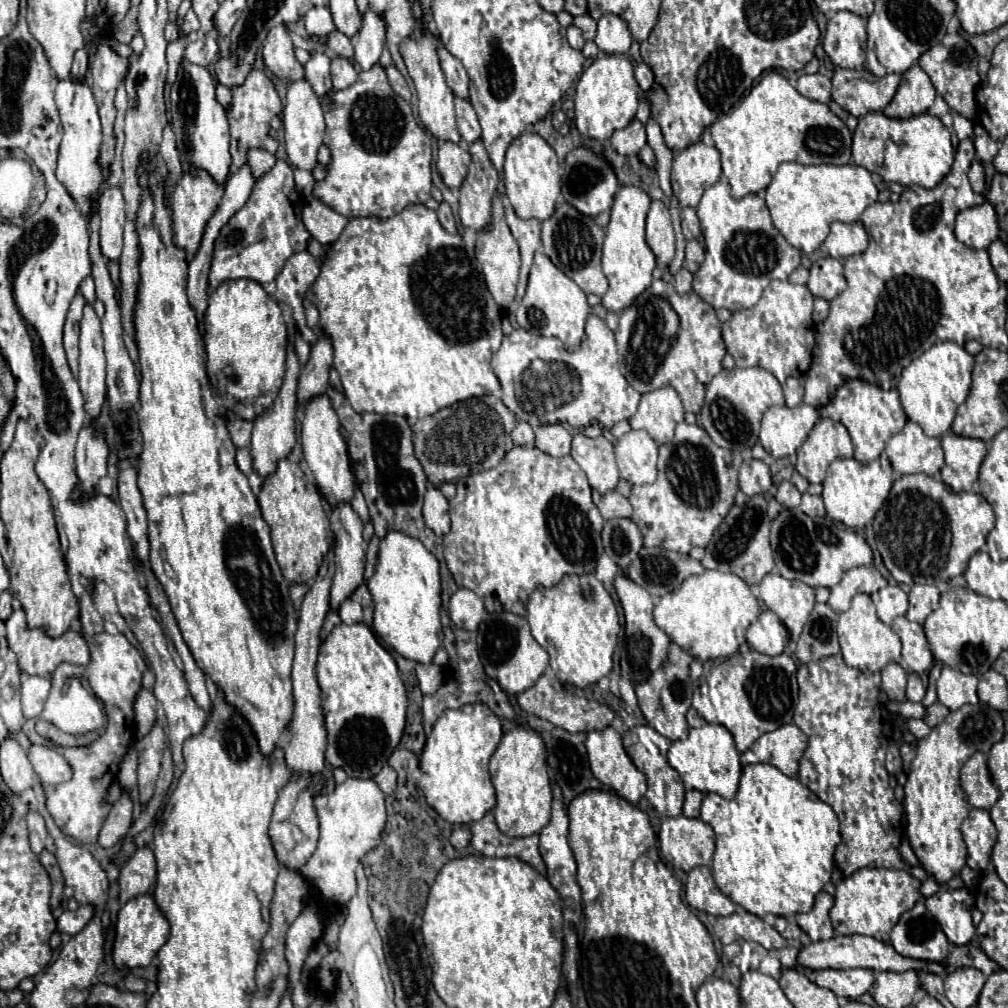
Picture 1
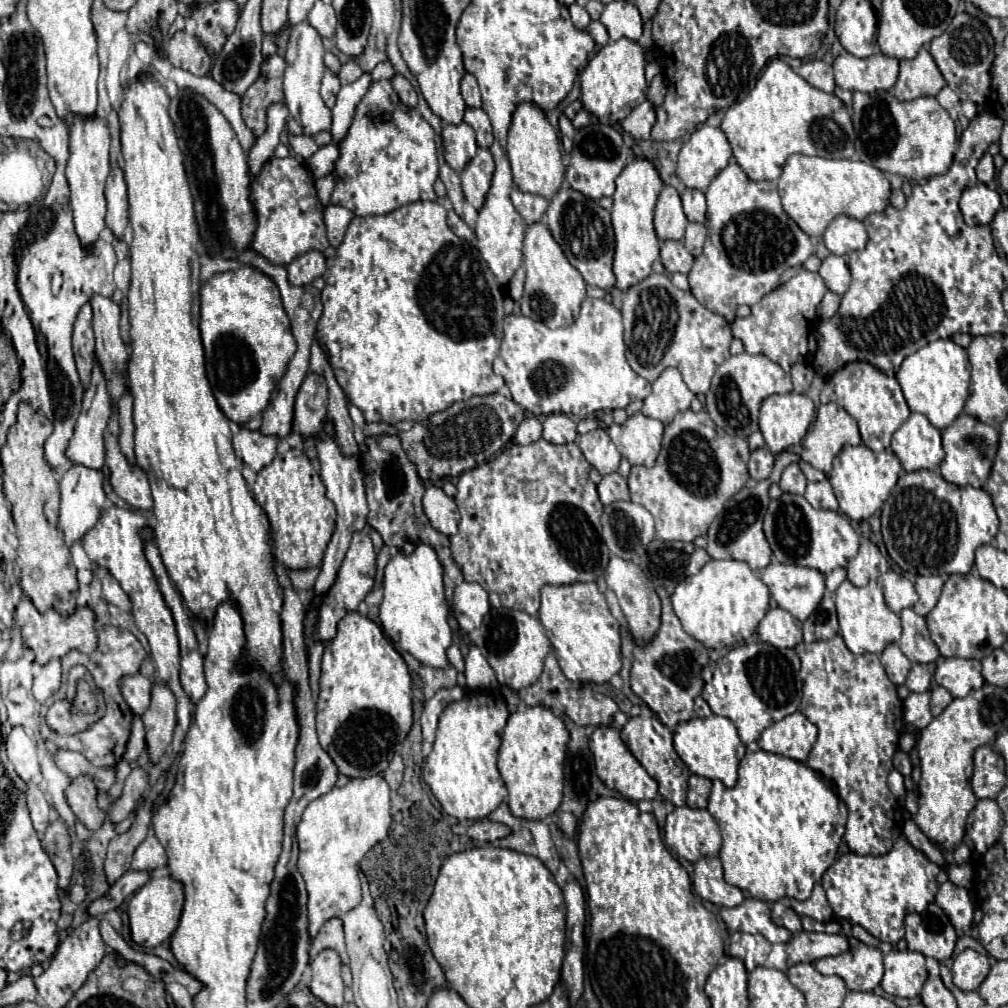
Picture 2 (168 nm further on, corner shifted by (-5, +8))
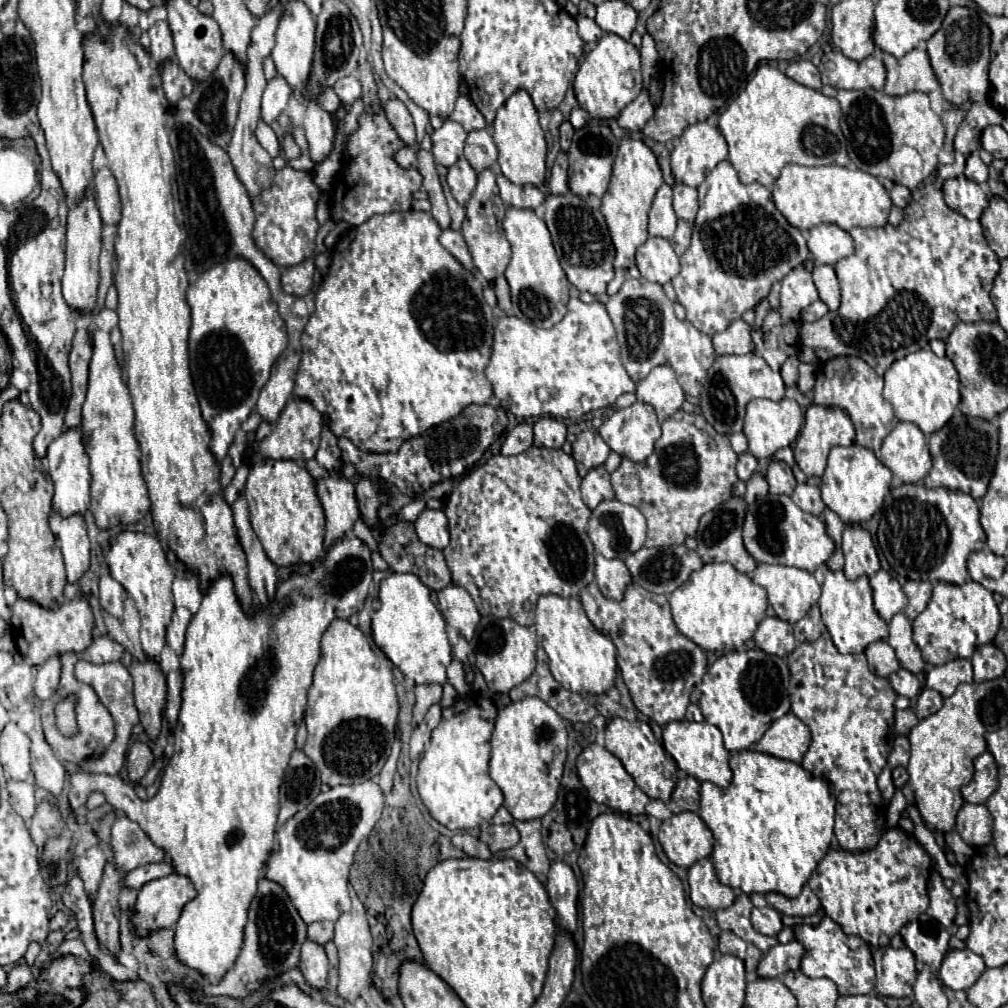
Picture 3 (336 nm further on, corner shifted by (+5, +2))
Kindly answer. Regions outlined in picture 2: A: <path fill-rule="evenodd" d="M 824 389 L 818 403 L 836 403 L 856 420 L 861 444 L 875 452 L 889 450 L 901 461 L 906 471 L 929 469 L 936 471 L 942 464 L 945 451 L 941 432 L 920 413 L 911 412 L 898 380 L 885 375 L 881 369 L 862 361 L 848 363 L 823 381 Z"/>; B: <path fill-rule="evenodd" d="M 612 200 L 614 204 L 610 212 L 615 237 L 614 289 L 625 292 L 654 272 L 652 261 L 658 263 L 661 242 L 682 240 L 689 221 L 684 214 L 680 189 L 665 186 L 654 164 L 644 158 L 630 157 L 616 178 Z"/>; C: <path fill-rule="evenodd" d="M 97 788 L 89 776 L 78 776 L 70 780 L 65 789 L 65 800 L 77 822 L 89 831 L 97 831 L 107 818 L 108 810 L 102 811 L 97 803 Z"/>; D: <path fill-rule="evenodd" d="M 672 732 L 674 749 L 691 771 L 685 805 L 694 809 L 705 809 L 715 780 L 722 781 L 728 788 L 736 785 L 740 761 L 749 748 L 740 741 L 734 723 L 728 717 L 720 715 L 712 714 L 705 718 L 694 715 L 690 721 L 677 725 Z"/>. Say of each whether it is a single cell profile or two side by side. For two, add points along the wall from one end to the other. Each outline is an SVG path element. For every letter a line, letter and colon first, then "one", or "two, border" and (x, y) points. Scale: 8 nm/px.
A: two, border (910, 411), (906, 420), (891, 436), (890, 448)
B: two, border (665, 186), (658, 193), (652, 218), (653, 229), (660, 242)
C: one
D: two, border (691, 774), (705, 776), (713, 781)

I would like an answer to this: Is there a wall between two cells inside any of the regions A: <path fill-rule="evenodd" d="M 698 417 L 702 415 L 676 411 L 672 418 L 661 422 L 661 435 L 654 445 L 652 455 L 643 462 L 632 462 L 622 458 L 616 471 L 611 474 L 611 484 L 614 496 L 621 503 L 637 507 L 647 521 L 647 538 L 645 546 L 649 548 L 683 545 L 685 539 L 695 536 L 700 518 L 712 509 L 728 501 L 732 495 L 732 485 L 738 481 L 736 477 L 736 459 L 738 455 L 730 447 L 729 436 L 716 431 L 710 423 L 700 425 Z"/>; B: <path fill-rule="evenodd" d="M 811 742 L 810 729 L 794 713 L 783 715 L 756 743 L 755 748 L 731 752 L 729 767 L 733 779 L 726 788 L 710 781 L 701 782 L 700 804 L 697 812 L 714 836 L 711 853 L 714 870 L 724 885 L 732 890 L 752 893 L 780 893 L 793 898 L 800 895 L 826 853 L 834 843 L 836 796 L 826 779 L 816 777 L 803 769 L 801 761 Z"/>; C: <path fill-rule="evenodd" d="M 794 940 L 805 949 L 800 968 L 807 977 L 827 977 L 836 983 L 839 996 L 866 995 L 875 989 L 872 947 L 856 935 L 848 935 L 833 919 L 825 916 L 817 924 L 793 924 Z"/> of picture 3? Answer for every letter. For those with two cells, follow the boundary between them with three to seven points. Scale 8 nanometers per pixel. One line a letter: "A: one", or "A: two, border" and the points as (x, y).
A: one
B: two, border (755, 748), (778, 756), (800, 764)
C: one

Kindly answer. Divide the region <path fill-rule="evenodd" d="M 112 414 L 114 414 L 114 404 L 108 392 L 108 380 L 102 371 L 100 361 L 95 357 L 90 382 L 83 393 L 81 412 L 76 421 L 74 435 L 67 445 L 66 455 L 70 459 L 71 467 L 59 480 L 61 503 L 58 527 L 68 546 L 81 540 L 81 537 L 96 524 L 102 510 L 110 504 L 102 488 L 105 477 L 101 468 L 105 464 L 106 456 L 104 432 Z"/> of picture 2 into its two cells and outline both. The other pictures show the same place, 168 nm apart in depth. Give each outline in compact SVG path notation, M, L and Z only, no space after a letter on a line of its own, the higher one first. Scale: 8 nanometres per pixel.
M95 357L90 382L83 393L81 412L76 421L74 435L72 435L69 445L67 445L66 455L71 464L85 465L94 469L100 469L104 466L106 456L104 432L106 432L112 414L114 414L114 404L112 404L112 397L108 392L108 380L106 380L106 376L102 371L100 361Z
M71 464L70 469L64 473L59 480L61 491L61 503L59 507L58 527L68 546L74 544L77 540L88 532L96 524L98 517L104 508L110 504L104 489L102 469L94 469L80 464Z

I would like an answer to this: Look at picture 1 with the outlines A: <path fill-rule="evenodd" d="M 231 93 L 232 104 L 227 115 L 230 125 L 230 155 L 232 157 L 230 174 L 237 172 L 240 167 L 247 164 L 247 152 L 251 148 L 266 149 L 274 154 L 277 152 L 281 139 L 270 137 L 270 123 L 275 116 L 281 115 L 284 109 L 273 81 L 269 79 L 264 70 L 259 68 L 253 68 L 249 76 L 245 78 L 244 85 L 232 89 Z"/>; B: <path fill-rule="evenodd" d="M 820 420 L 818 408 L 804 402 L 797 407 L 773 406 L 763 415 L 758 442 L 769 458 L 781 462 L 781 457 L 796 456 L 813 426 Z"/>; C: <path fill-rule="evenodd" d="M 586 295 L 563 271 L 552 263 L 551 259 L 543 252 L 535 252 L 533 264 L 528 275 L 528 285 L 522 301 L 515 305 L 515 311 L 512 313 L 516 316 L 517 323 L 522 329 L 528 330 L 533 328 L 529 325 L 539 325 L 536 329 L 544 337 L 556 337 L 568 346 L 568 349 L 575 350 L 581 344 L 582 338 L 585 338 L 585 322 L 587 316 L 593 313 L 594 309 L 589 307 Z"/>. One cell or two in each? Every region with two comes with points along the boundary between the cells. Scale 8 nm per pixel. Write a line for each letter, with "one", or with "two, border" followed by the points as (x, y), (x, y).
A: one
B: one
C: one

